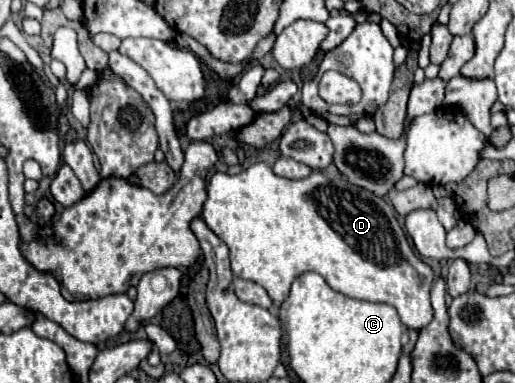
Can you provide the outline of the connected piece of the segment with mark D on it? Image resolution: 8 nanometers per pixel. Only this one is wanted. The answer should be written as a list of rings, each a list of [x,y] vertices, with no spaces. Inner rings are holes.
[[[262,161],[238,175],[214,173],[206,189],[208,199],[204,203],[204,221],[228,245],[232,273],[262,285],[276,307],[288,299],[290,285],[300,273],[316,271],[334,291],[354,299],[380,301],[396,307],[402,325],[410,331],[420,331],[432,321],[434,309],[430,305],[430,289],[434,271],[416,257],[398,225],[392,205],[388,205],[384,197],[376,197],[374,193],[368,193],[368,189],[360,189],[340,175],[330,179],[322,171],[312,171],[304,179],[284,179],[274,175],[272,167]]]

